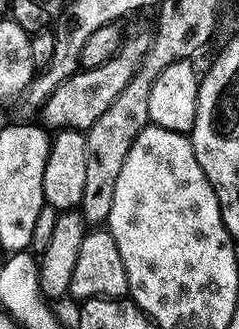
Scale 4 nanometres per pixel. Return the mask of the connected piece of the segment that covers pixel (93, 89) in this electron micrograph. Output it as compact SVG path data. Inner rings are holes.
M142 33L136 34L135 37L127 36L112 61L95 69L82 69L72 79L65 81L56 91L56 95L52 95L52 99L48 99L48 103L42 109L41 124L50 131L89 131L108 111L108 107L116 103L124 87L132 83L136 71L148 55L150 43L151 38L145 37Z

